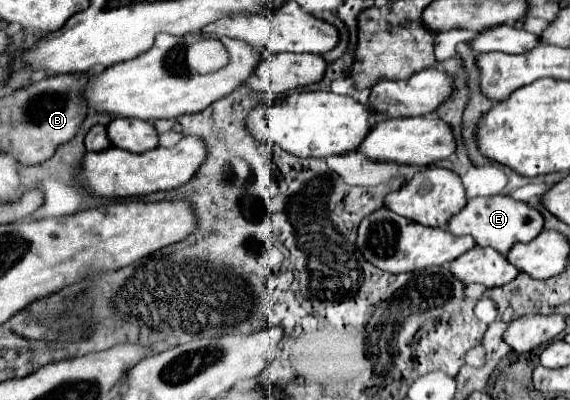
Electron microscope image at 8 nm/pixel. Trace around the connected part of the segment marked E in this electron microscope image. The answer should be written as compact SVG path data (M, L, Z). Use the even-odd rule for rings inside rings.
M507 195L493 197L477 197L471 199L451 221L447 223L447 231L453 235L471 235L479 247L493 247L497 253L507 255L515 243L527 243L537 237L543 229L543 217L531 209L527 203L515 201Z

